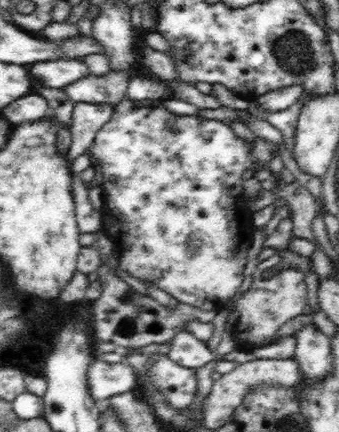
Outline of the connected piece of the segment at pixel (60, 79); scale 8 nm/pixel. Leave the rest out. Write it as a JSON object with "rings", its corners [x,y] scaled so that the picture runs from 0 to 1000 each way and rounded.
{"rings":[[[218,139],[112,144],[80,157],[118,197],[153,206],[180,206],[265,171],[251,144]]]}

